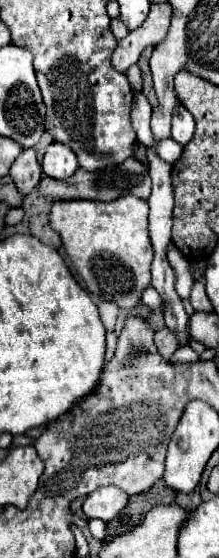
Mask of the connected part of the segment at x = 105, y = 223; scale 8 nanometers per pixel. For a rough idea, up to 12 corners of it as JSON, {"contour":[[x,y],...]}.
{"contour":[[54,201],[50,225],[90,293],[138,305],[148,203]]}

